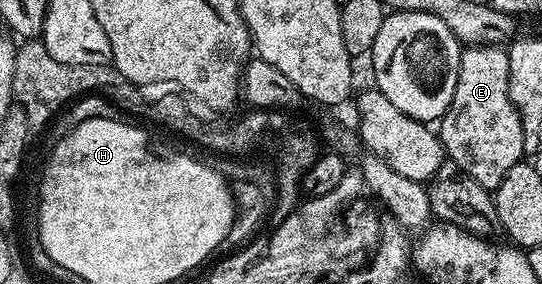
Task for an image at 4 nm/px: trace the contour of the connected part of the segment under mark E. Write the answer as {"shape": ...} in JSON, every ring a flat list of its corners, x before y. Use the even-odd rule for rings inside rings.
{"shape":[[472,45,462,50,462,58,460,59,460,67,458,68,458,78,456,79,456,91,452,95,452,103,448,107,448,111,440,119,440,136,442,139,442,148,445,156,451,162,457,165,463,174,469,180,475,181,480,187,493,191,500,187,501,180,504,175,508,175,508,171,512,171,512,167,516,167,516,163,523,160,524,157,524,127,520,127,520,115,516,111,516,107,512,103,512,99,508,95,508,52,501,45]]}

